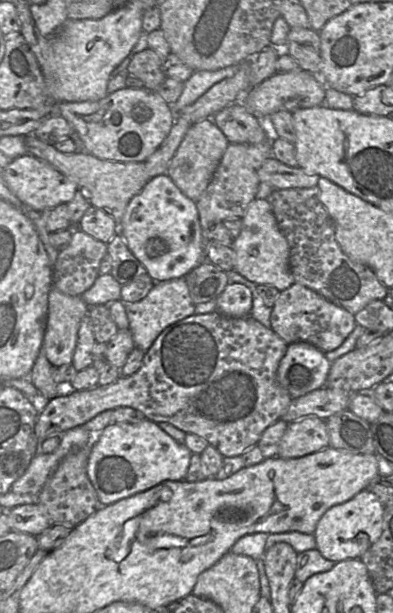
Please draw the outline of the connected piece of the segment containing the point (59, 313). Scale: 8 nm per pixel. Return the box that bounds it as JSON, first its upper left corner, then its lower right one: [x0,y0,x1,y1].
[42,286,88,367]

